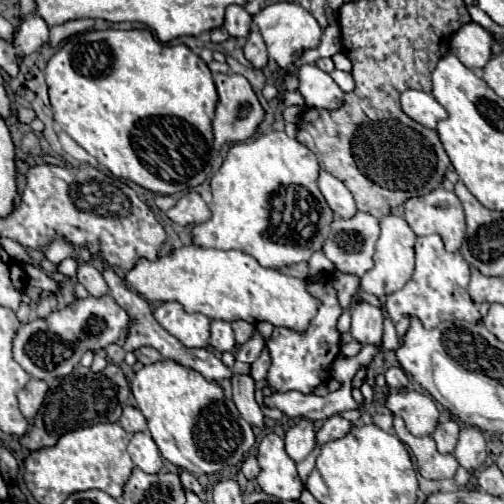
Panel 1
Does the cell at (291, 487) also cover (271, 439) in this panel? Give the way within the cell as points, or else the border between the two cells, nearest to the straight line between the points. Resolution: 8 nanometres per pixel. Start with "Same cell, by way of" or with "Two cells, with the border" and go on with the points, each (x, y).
Same cell, by way of (284, 475)

